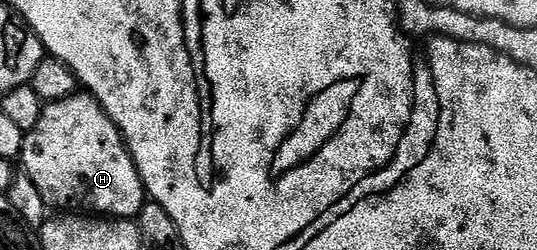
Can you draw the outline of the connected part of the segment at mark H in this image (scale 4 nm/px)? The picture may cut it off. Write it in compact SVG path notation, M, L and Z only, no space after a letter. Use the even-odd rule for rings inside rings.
M91 94L67 96L65 100L45 104L34 130L24 133L23 160L23 171L33 180L34 186L38 186L38 194L42 194L49 209L60 208L56 210L68 214L95 214L100 218L132 220L139 217L145 206L144 183L124 144L124 137Z

